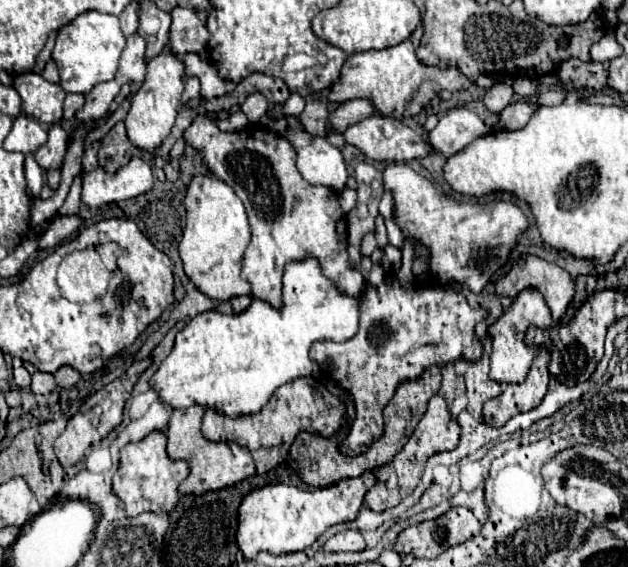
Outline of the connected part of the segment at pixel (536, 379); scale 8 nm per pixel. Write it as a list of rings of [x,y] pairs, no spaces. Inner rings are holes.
[[[537,347],[537,355],[527,373],[527,379],[523,383],[503,385],[501,395],[485,403],[483,421],[491,427],[501,427],[513,415],[537,407],[547,393],[547,383],[549,383],[547,365],[549,365],[549,351],[545,347]]]

